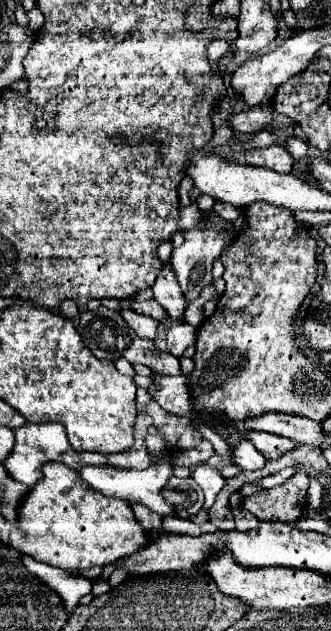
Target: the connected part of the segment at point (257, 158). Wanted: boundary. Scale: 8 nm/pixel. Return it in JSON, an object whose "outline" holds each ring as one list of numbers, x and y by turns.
{"outline":[[281,145,249,149,245,151,245,159,247,159,247,165,271,167,277,173,289,173,291,163,293,163,293,157]]}

